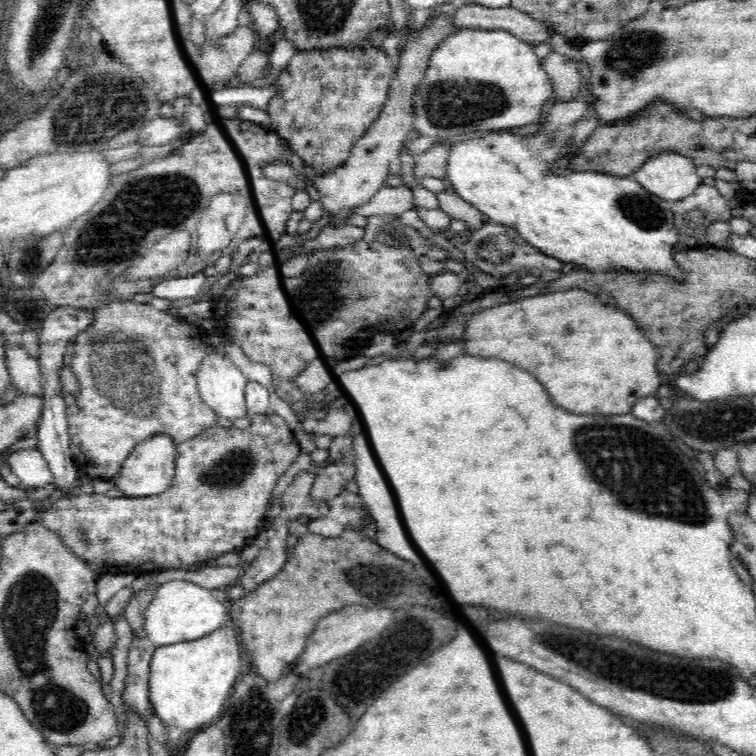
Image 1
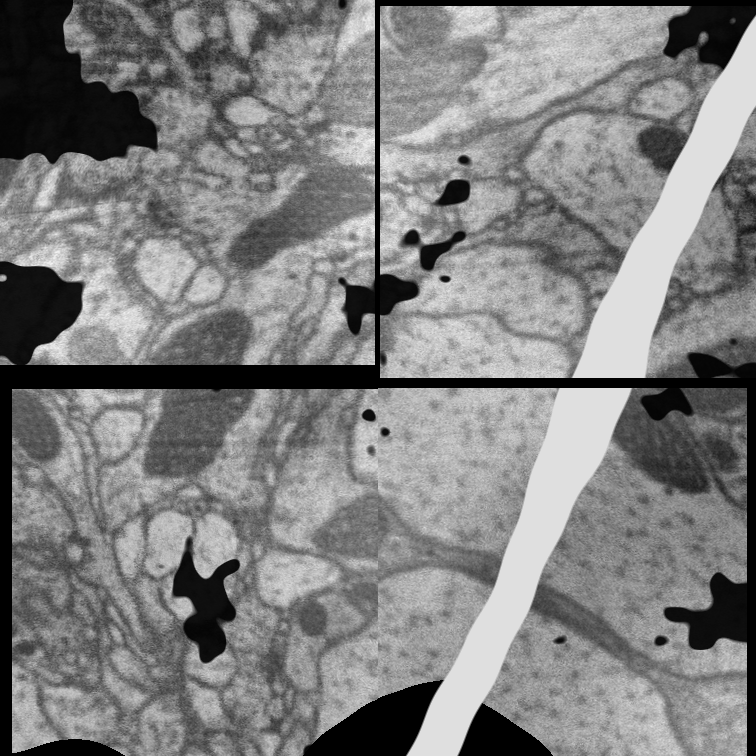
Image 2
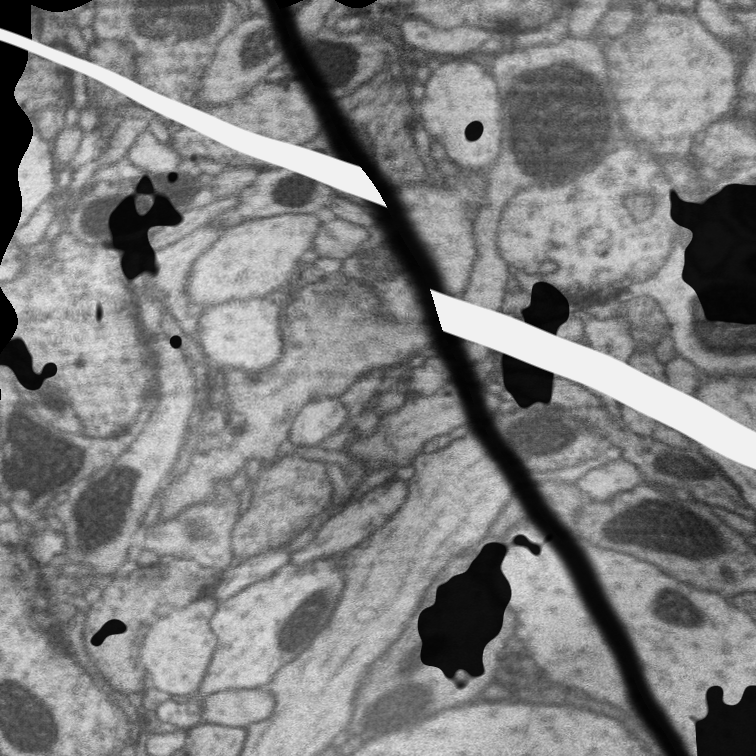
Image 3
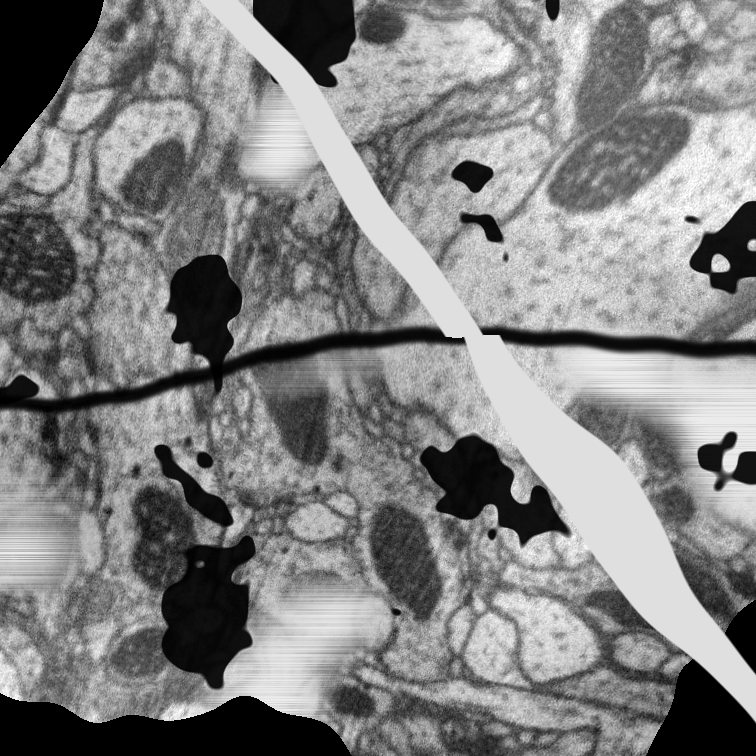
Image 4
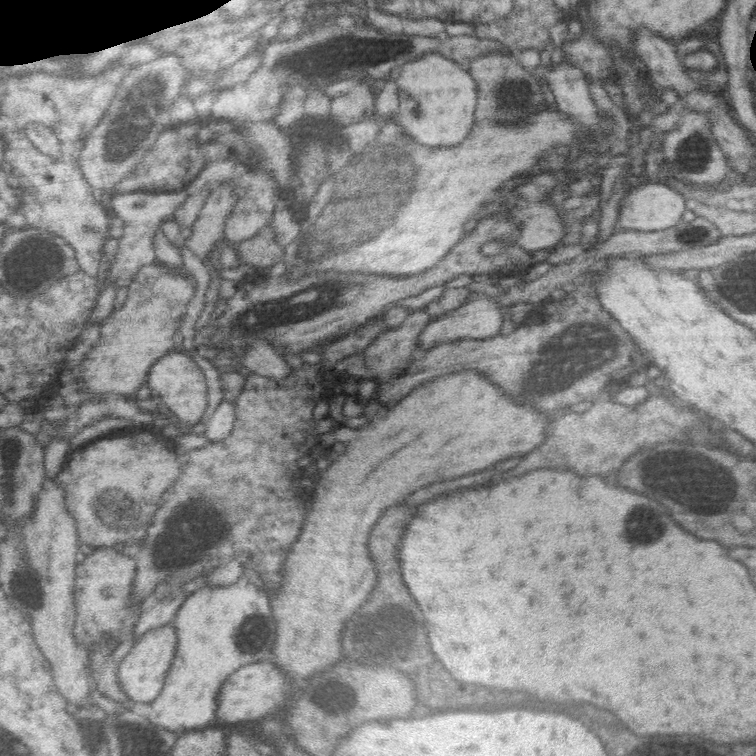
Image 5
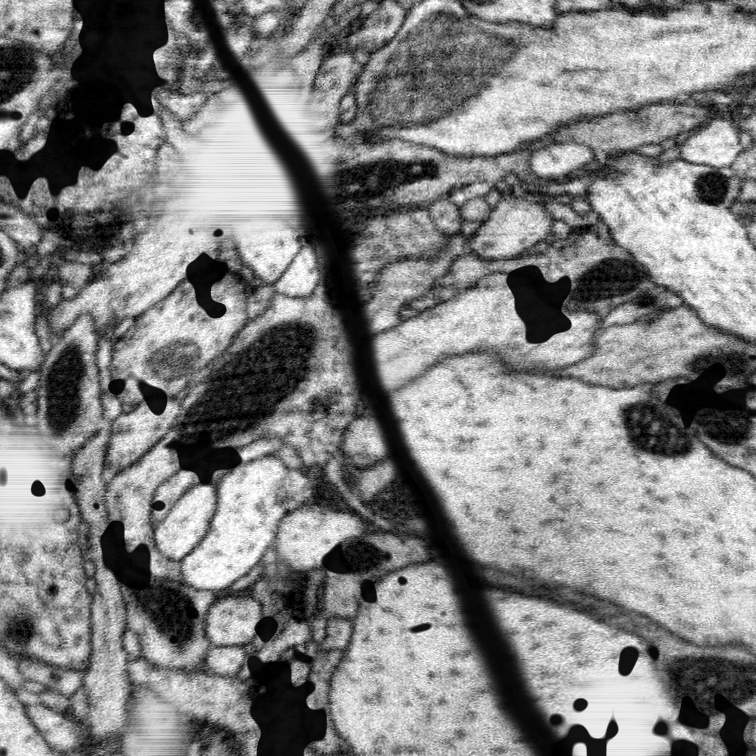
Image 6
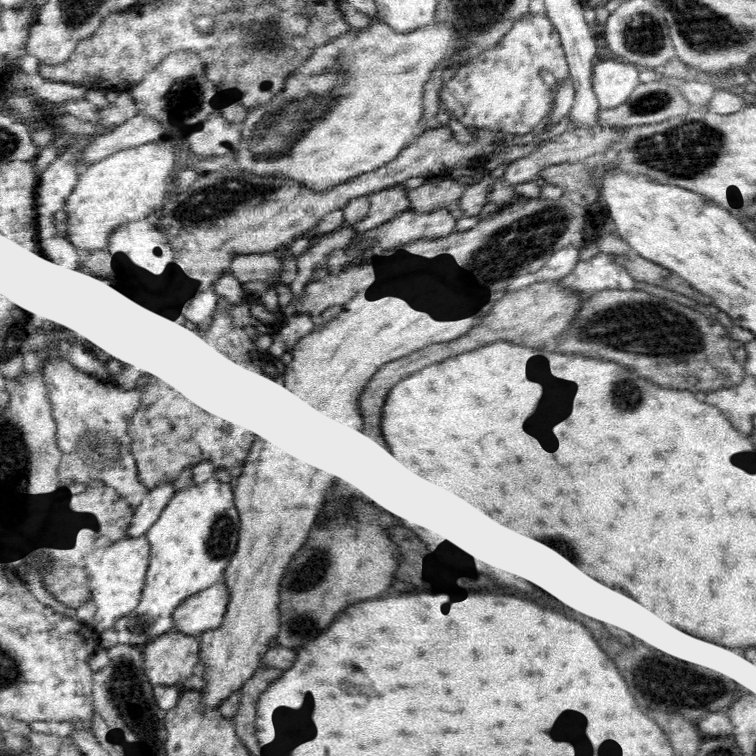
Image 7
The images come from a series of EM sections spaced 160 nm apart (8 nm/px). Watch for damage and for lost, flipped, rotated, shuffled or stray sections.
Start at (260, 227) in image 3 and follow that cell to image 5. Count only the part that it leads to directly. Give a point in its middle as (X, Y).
(132, 340)

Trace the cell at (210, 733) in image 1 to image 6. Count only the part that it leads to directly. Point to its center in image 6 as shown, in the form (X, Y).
(234, 621)

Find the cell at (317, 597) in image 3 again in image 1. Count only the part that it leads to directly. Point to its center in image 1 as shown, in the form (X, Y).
(189, 682)

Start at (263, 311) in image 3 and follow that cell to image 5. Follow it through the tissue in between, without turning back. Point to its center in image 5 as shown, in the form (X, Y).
(179, 380)

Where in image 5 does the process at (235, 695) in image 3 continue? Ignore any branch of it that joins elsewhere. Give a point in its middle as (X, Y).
(254, 692)

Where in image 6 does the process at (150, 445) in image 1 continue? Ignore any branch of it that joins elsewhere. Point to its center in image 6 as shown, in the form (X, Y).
(135, 433)

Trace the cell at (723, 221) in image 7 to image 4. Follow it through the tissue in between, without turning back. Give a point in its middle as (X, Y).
(378, 74)

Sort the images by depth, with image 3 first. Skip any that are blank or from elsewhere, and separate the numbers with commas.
3, 7, 5, 6, 2, 4, 1

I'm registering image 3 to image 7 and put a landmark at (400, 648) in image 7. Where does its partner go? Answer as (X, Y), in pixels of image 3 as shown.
(461, 754)

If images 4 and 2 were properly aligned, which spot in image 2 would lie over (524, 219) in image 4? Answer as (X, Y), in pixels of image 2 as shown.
(536, 352)

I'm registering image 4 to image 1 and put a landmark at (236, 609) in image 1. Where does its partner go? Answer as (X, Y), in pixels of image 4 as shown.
(517, 600)

